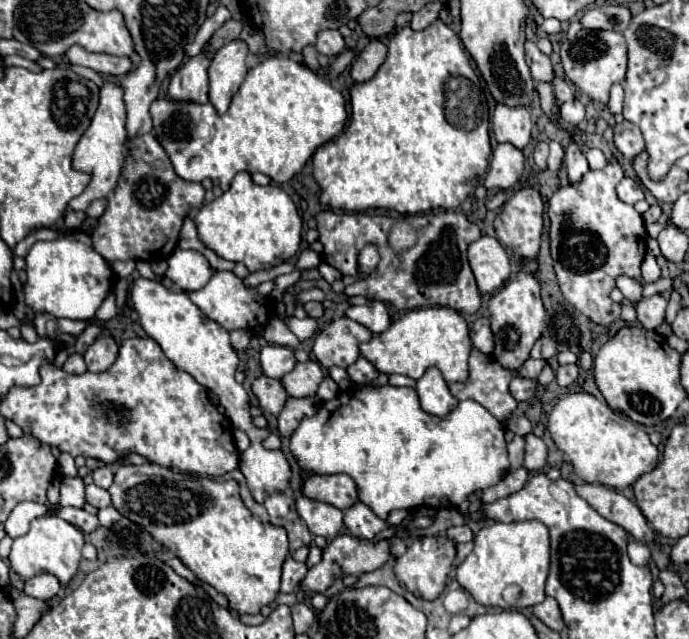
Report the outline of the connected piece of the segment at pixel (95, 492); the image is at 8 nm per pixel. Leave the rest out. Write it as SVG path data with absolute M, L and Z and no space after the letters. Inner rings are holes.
M89 484L85 492L87 492L87 502L91 506L95 506L95 508L107 508L111 504L109 492L103 490L103 488L99 488L99 486L95 486L95 484Z

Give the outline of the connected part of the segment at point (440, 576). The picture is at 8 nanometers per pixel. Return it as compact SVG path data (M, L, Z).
M421 536L421 538L415 538L407 546L407 552L397 558L395 576L409 592L413 592L413 596L421 596L423 600L435 600L445 588L445 580L453 560L455 560L453 540L449 540L447 536Z

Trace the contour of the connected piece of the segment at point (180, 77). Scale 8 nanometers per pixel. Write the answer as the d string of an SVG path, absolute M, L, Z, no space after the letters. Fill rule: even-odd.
M201 52L195 58L189 58L183 66L175 70L169 84L169 98L171 100L183 100L183 102L207 102L207 68L209 60Z

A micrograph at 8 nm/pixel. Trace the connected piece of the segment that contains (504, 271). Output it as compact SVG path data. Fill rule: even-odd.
M481 236L469 246L467 256L481 294L495 292L509 280L511 260L503 246L497 242L497 238Z

